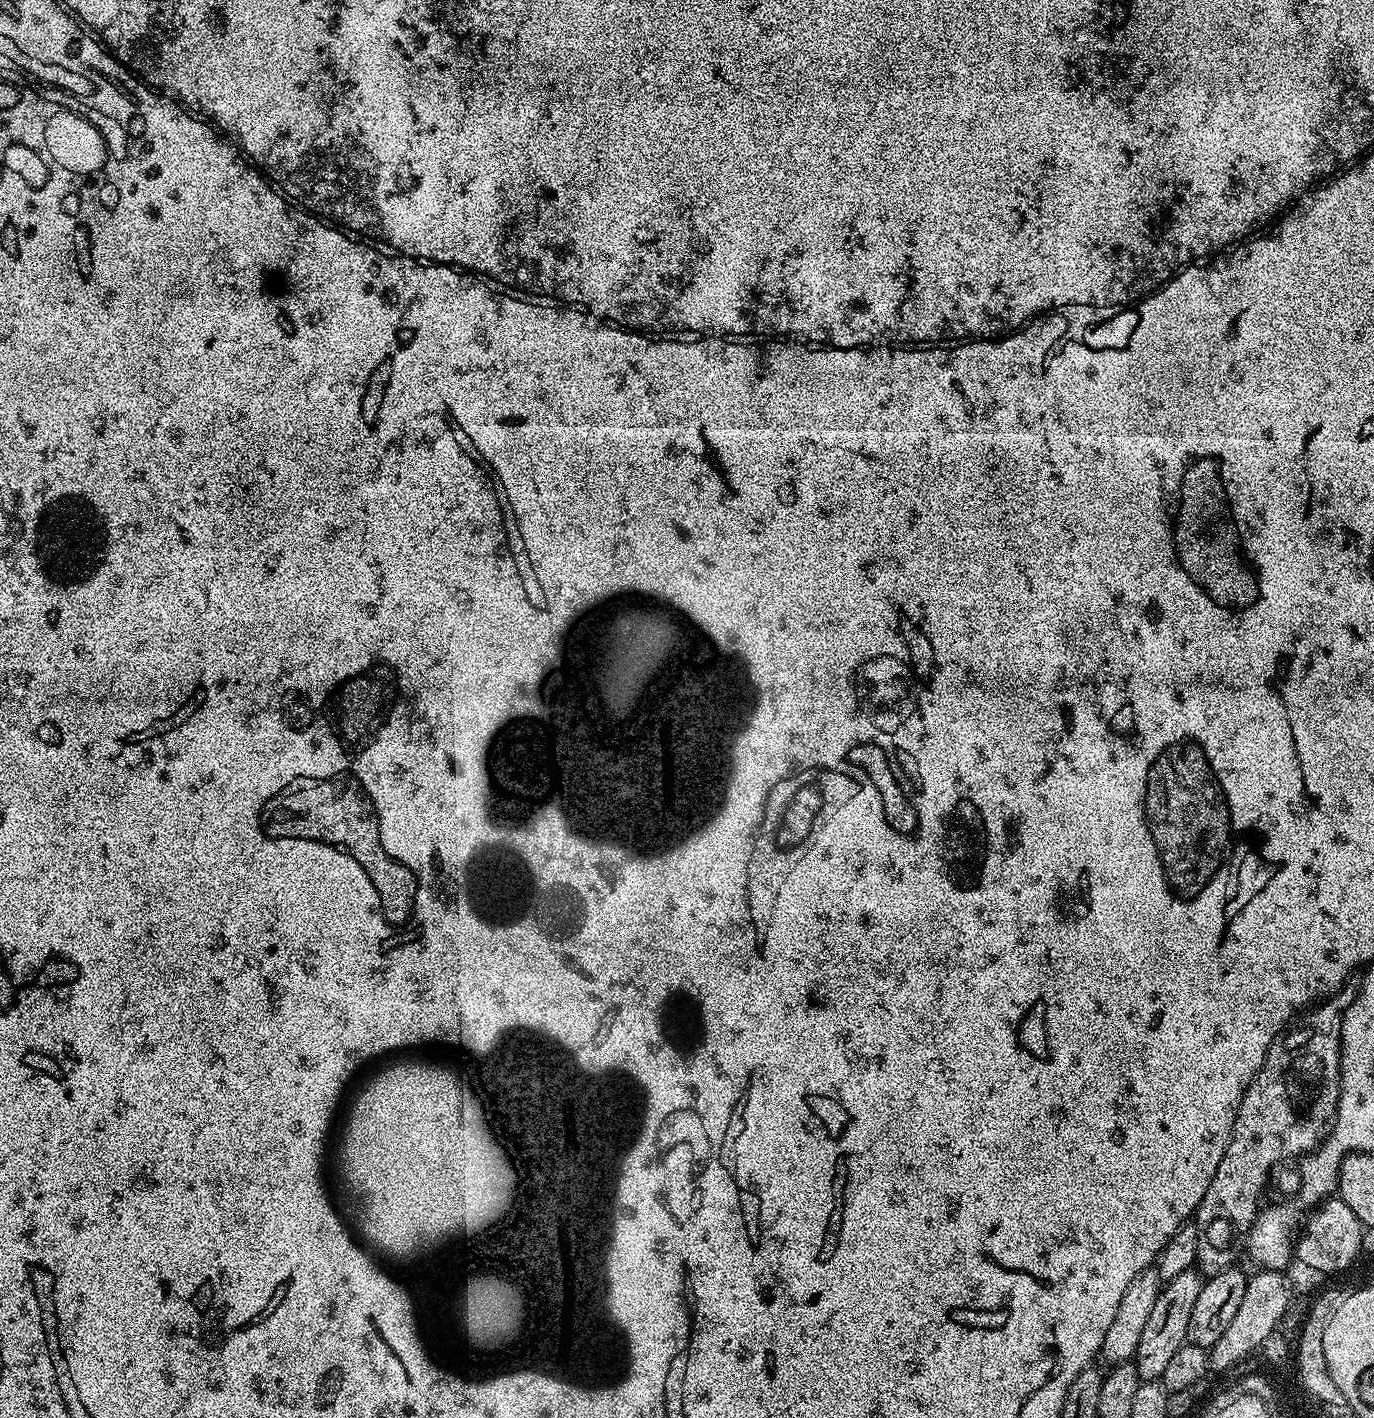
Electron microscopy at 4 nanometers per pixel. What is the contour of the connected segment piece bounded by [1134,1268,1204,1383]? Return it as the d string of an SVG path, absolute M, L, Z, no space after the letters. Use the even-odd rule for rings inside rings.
M1188 1269L1178 1274L1178 1277L1167 1281L1160 1289L1158 1301L1150 1310L1149 1321L1142 1330L1141 1341L1134 1357L1136 1369L1143 1383L1159 1381L1171 1369L1174 1355L1187 1343L1190 1313L1201 1293L1203 1277L1195 1270Z

